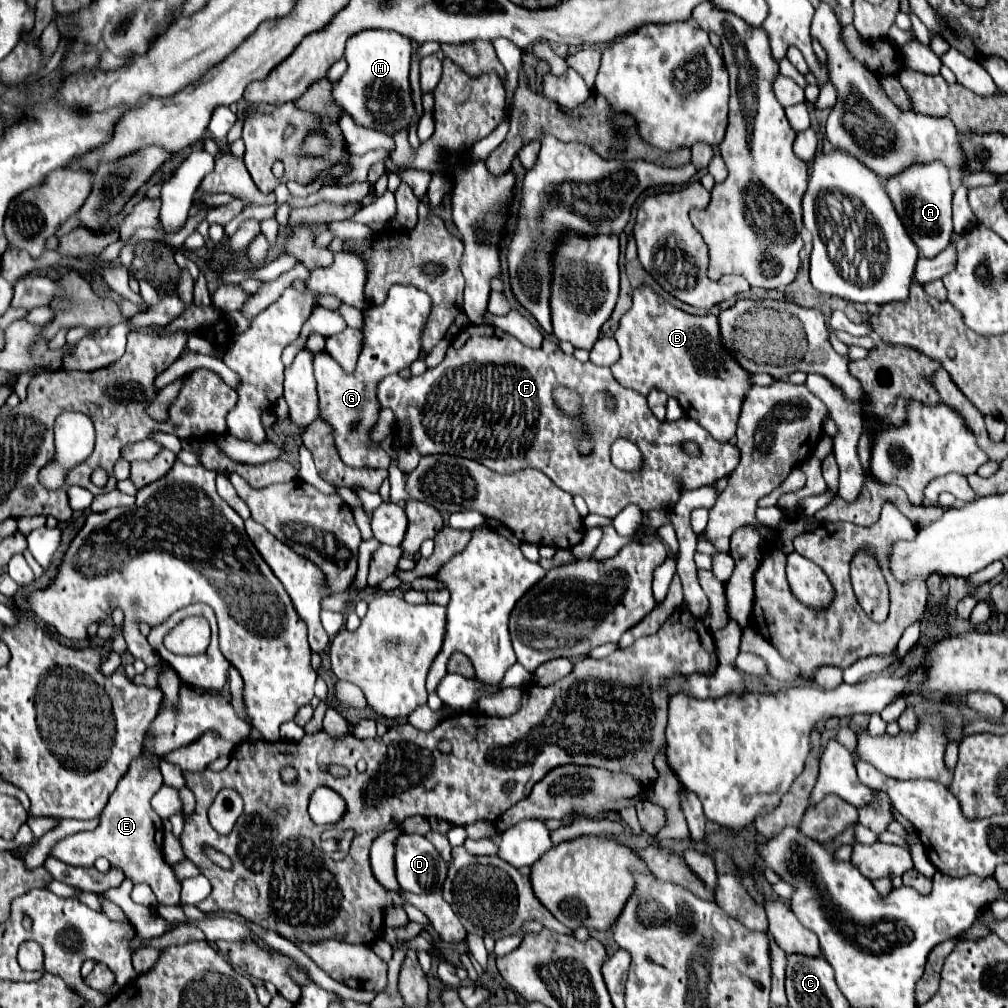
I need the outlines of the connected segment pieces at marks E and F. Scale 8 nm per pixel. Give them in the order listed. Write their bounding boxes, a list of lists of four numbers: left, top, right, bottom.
[[50,757,180,905],[378,325,740,519]]

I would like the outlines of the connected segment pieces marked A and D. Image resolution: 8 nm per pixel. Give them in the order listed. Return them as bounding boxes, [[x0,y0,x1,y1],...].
[[884,161,952,257],[396,833,448,893]]

